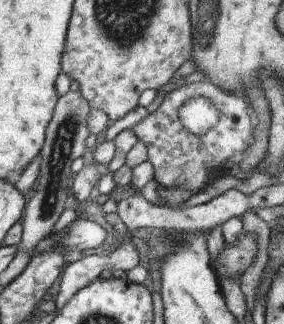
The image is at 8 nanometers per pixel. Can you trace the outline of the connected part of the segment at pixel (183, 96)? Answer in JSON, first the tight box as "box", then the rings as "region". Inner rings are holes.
{"box":[129,80,256,192],"region":[[[202,80],[189,85],[182,85],[167,92],[156,110],[148,113],[142,120],[139,120],[129,129],[136,136],[137,140],[140,140],[144,144],[147,152],[147,161],[152,165],[153,178],[157,183],[167,187],[184,187],[199,192],[209,184],[207,180],[212,174],[216,175],[215,178],[221,176],[217,174],[217,170],[226,160],[229,163],[231,161],[238,161],[242,150],[248,147],[253,141],[251,133],[256,122],[256,115],[254,115],[254,111],[250,107],[246,94],[236,96],[233,92],[225,93],[210,81]],[[191,97],[206,97],[216,107],[218,113],[216,124],[203,135],[195,135],[190,131],[186,131],[179,123],[179,118],[175,111],[185,103],[186,99],[190,99]]]}

